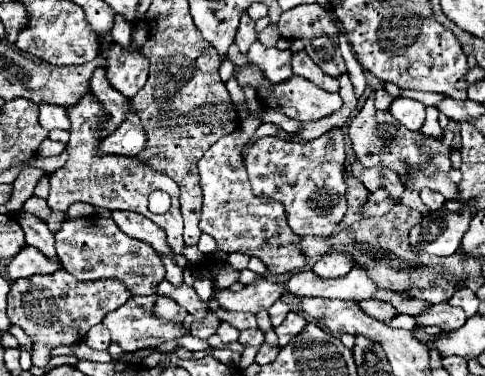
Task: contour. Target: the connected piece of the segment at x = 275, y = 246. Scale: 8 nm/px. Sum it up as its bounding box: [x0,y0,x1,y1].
[199,115,305,273]

